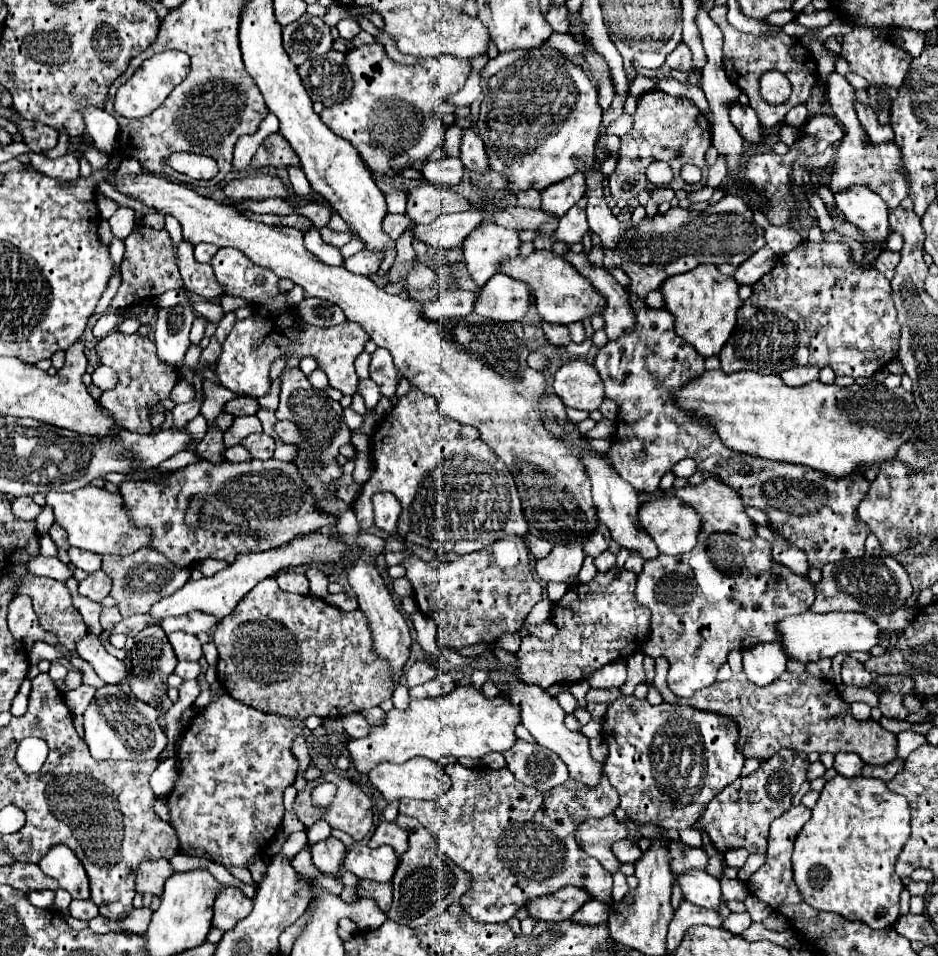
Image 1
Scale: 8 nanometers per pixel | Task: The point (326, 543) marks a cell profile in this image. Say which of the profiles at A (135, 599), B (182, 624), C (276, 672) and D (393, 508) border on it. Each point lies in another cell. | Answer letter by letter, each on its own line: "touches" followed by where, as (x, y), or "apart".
A: touches (166, 596)
B: touches (192, 612)
C: touches (245, 595)
D: apart

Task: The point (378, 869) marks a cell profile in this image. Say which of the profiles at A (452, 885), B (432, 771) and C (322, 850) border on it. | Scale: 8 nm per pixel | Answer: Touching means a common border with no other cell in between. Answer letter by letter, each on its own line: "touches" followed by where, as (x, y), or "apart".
A: touches (395, 869)
B: apart
C: touches (343, 857)

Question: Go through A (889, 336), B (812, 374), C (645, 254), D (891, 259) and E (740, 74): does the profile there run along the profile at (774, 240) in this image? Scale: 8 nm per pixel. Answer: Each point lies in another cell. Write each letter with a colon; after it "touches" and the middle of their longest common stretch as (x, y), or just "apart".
A: touches (789, 251)
B: apart
C: touches (764, 237)
D: apart
E: apart

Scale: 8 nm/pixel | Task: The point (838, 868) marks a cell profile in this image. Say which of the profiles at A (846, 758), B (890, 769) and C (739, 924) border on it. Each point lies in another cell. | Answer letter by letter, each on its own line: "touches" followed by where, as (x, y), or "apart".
A: touches (848, 777)
B: touches (880, 779)
C: apart

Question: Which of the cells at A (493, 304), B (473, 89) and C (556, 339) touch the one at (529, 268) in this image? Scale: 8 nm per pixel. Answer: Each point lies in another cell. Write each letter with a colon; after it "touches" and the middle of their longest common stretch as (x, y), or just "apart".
A: touches (520, 281)
B: apart
C: touches (553, 323)

